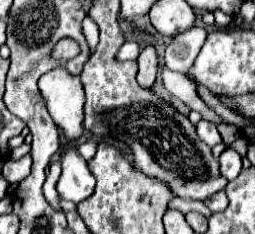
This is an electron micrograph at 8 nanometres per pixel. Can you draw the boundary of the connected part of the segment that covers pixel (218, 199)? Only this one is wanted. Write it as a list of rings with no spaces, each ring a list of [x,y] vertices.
[[[219,190],[219,192],[215,192],[213,196],[209,196],[209,198],[205,200],[205,204],[207,204],[207,208],[209,208],[211,212],[221,212],[221,210],[225,210],[225,208],[227,208],[225,190]]]

